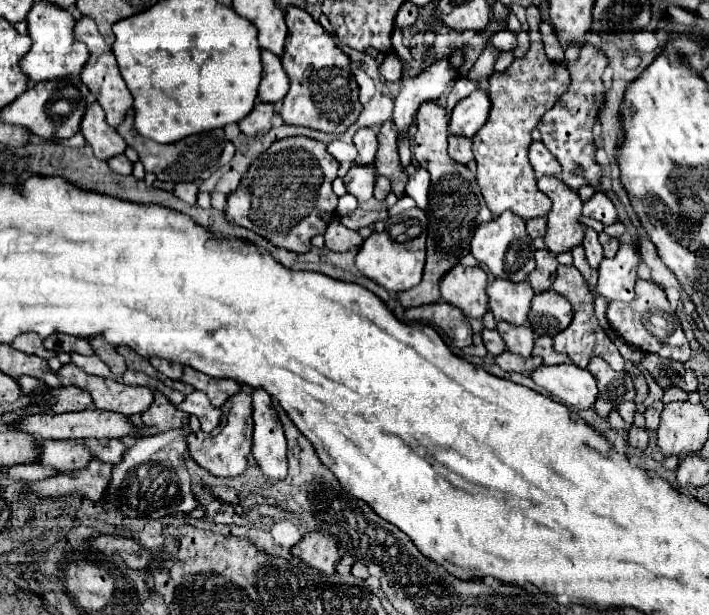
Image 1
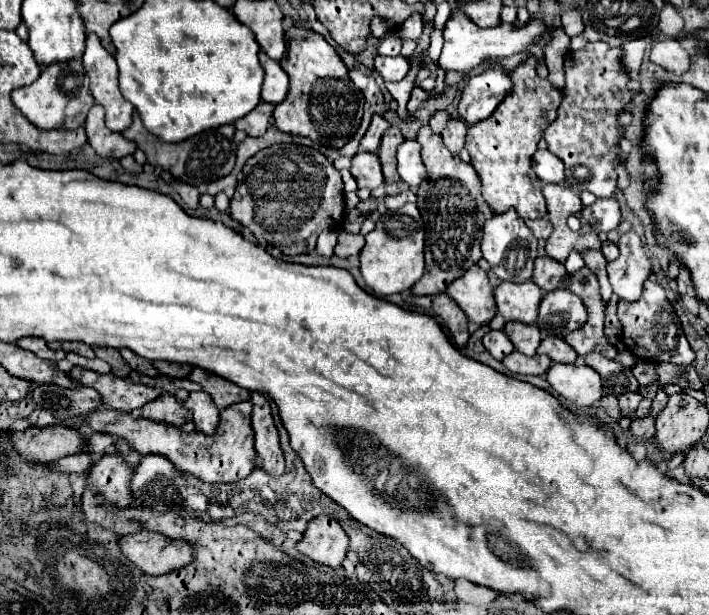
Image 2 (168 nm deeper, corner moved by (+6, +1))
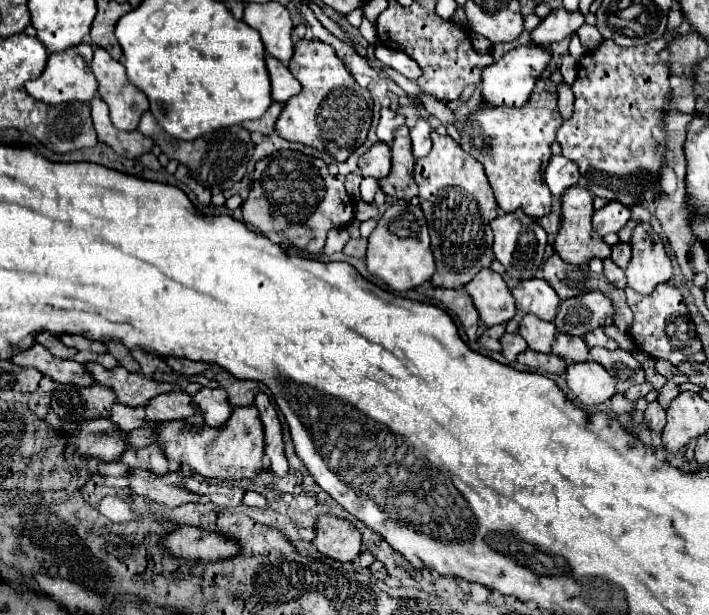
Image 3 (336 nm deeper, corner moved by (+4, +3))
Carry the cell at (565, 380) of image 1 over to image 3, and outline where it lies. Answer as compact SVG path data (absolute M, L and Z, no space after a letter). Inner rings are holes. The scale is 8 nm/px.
M595 361L567 365L567 387L581 405L599 405L615 395L613 377Z

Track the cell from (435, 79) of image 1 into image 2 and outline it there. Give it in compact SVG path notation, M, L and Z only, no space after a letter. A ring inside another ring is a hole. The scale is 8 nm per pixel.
M453 11L453 15L449 17L449 21L445 23L443 29L443 37L445 37L445 45L443 45L443 53L439 59L439 65L445 71L459 71L459 73L469 73L473 71L483 59L501 59L501 57L509 57L515 53L525 51L529 45L537 43L543 33L547 31L547 25L533 17L529 19L529 23L523 25L509 25L509 23L501 23L497 27L491 29L481 29L477 25L473 25L473 21L463 13L463 11Z

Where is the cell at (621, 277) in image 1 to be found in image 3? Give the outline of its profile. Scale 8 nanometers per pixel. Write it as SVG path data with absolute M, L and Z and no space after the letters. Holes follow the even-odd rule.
M639 223L631 235L631 263L625 267L627 287L647 295L657 283L671 279L671 261L665 253L663 239L649 223Z

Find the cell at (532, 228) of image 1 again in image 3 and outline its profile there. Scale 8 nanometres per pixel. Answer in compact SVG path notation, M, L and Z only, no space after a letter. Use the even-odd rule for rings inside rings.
M557 213L543 215L543 217L539 217L539 219L537 219L537 223L545 229L545 233L547 233L549 241L553 241L553 239L555 239L555 235L557 235L557 231L559 231L559 227L561 227L561 219L559 219L559 215L557 215Z

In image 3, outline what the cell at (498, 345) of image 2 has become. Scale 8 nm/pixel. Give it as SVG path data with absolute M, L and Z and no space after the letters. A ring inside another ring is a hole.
M505 333L501 337L501 353L503 353L503 357L507 361L515 361L517 353L521 353L525 349L527 349L527 343L525 343L525 339L521 335L517 335L517 333Z

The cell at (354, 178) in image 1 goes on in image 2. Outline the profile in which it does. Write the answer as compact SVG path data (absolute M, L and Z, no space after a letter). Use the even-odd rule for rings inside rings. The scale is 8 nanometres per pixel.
M359 151L351 163L351 175L355 177L359 187L369 187L369 189L379 187L383 183L383 173L377 153Z

